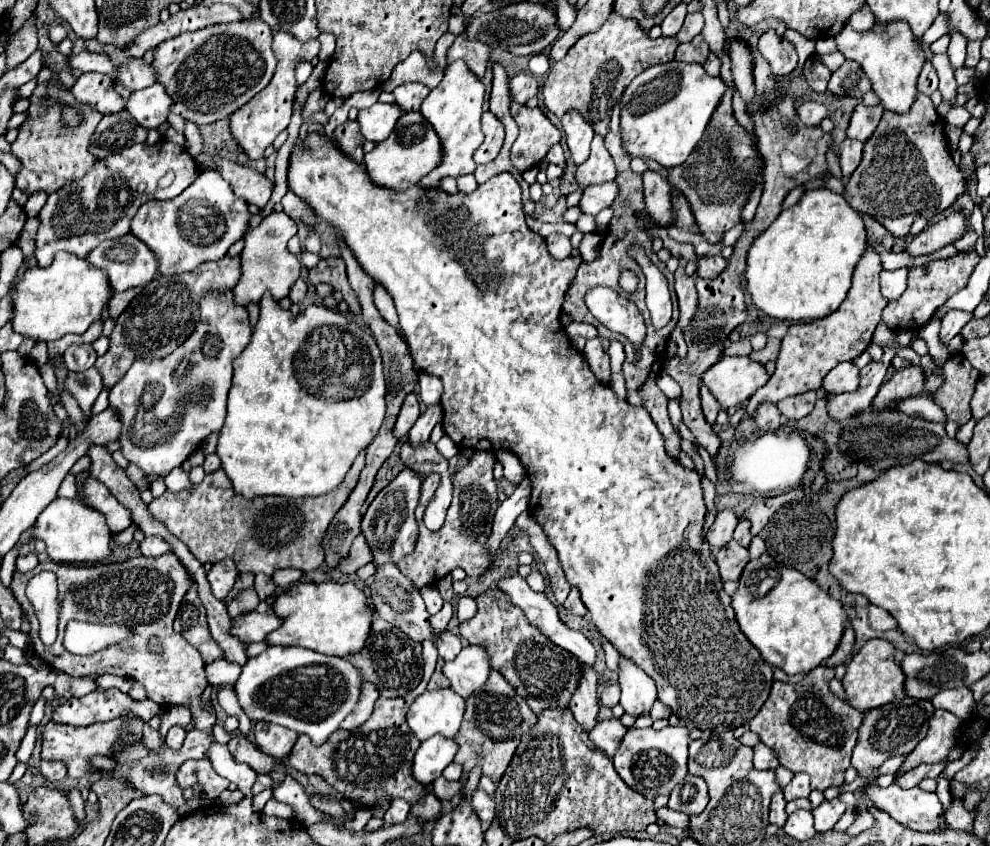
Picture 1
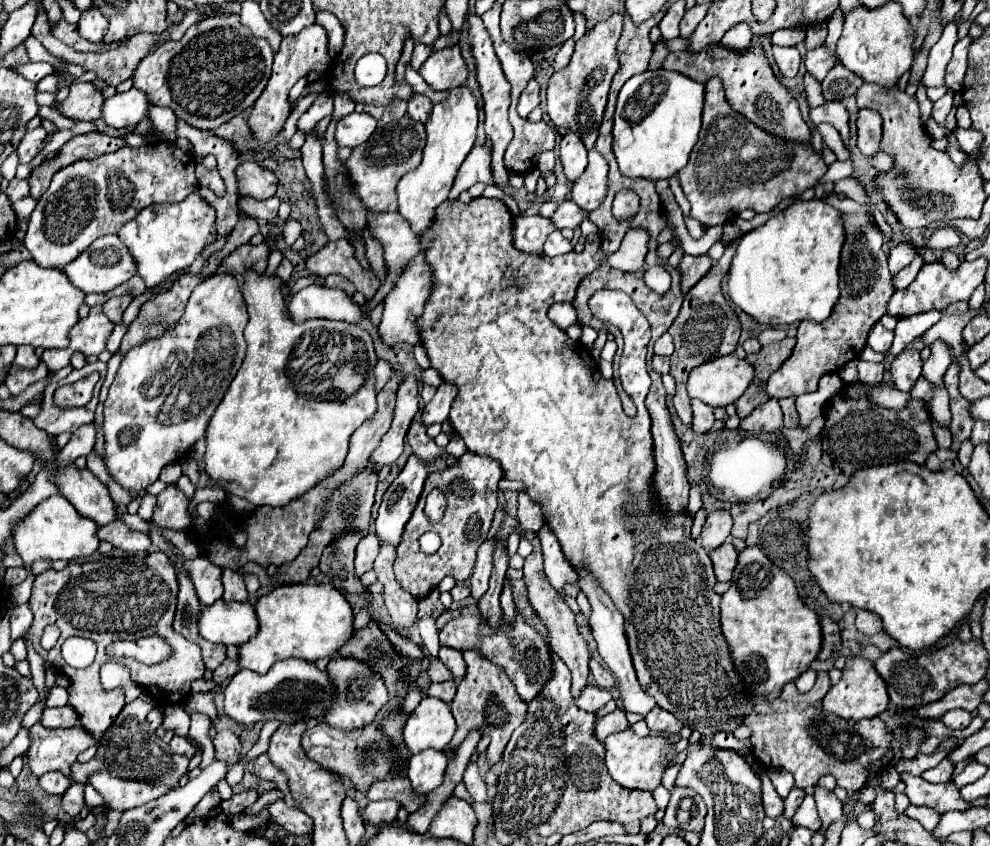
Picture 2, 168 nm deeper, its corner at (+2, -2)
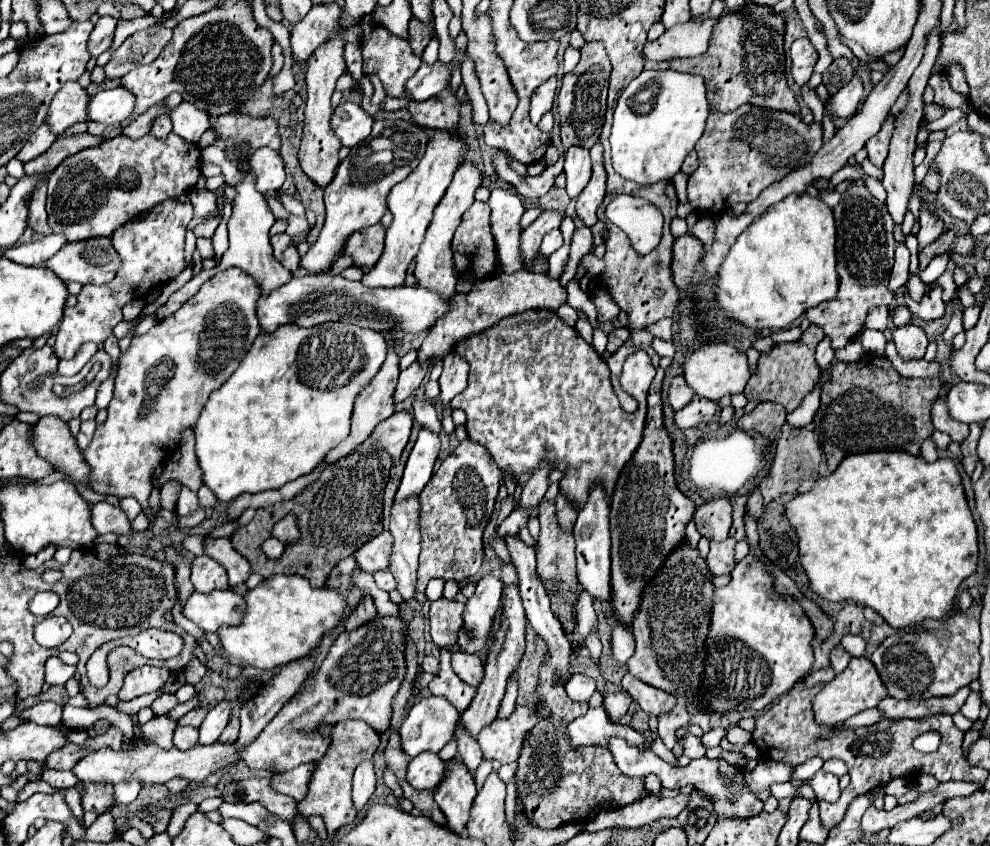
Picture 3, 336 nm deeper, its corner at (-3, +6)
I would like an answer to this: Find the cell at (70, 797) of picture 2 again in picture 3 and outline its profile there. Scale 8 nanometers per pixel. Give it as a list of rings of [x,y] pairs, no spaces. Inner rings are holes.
[[[83,784],[83,786],[85,786],[85,794],[81,802],[85,810],[93,810],[101,814],[115,804],[113,784]]]

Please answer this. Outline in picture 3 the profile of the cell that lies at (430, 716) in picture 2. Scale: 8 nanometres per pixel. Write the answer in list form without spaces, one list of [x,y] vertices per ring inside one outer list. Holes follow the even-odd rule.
[[[439,696],[419,700],[399,728],[401,750],[415,758],[421,752],[439,752],[455,732],[459,712]]]

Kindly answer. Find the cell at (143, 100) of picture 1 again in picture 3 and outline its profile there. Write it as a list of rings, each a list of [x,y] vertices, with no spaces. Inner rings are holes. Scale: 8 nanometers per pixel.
[[[111,88],[101,90],[91,96],[87,104],[87,120],[101,122],[101,124],[119,124],[123,122],[135,106],[135,98],[125,88]]]

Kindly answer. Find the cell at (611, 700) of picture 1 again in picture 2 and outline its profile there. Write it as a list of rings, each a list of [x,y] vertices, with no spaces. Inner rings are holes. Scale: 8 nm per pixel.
[[[586,686],[582,690],[582,696],[576,700],[576,706],[586,710],[586,712],[598,712],[600,708],[604,708],[608,702],[612,700],[610,692],[598,686]]]

